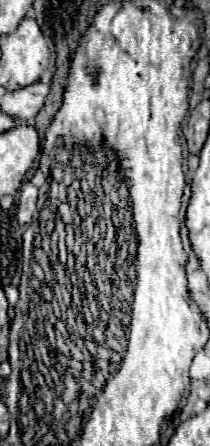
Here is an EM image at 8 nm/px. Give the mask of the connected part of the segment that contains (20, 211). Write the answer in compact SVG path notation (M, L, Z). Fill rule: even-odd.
M23 183L21 185L21 195L19 195L19 203L17 203L17 223L19 225L27 225L31 223L31 217L35 213L35 205L37 205L37 187L33 187L33 183Z

